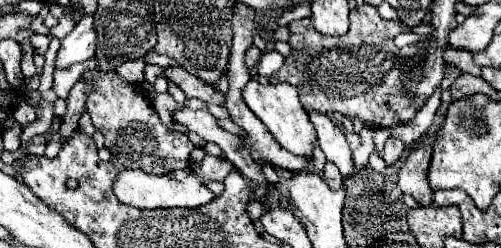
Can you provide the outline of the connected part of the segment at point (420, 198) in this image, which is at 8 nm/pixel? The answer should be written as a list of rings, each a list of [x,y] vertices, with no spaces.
[[[419,146],[411,150],[411,154],[403,162],[397,176],[397,184],[403,190],[403,194],[411,194],[423,206],[429,206],[433,202],[433,196],[431,196],[433,192],[427,182],[427,168],[431,162],[431,152],[433,152],[431,146]]]

